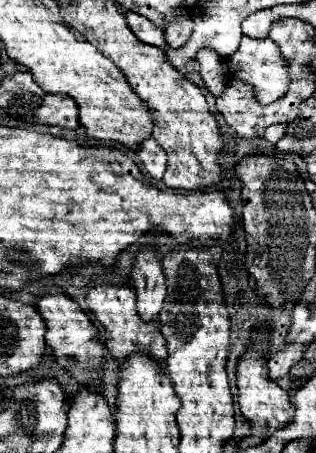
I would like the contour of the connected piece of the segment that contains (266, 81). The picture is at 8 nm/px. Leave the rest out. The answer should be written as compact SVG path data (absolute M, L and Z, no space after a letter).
M244 35L238 51L232 57L228 57L228 69L232 77L254 87L254 97L260 105L270 105L284 97L290 85L290 65L272 39L254 39Z

